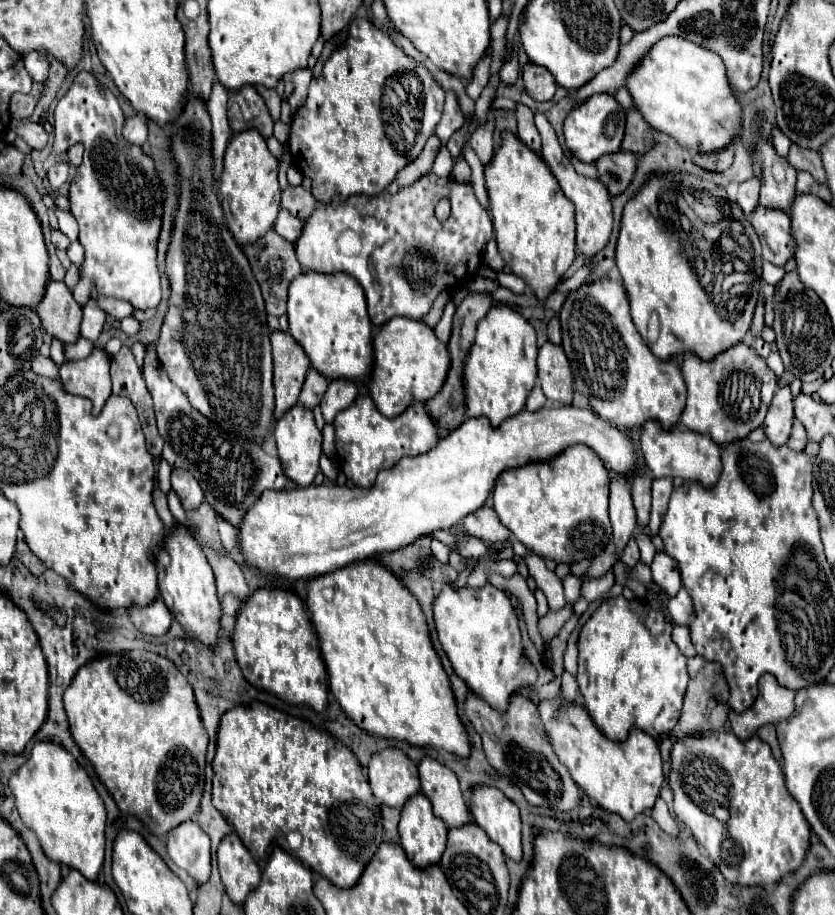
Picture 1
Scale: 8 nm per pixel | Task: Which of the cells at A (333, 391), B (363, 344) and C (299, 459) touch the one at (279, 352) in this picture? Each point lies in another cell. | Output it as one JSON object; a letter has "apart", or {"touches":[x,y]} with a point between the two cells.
{"A":"apart","B":{"touches":[302,347]},"C":{"touches":[287,411]}}

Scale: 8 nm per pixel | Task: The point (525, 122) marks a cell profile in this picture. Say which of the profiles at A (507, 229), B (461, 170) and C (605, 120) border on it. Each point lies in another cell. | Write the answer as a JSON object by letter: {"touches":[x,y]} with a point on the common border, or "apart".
{"A":{"touches":[528,146]},"B":"apart","C":"apart"}

